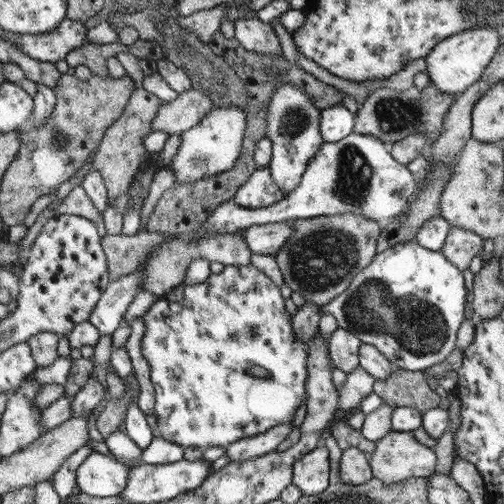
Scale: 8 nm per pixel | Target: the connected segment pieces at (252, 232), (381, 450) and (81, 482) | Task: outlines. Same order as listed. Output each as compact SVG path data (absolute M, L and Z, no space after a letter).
M279 222L279 224L241 228L235 234L241 234L241 238L247 244L247 248L251 250L251 254L275 256L279 252L279 248L285 244L285 240L291 236L291 232L293 232L291 222Z
M389 432L379 442L375 442L375 452L369 456L369 468L373 472L373 478L379 478L387 486L393 486L409 478L429 478L435 472L435 464L435 450L419 444L413 432Z
M97 452L89 454L75 472L75 482L83 494L89 496L121 496L127 490L131 478L131 468L101 456Z

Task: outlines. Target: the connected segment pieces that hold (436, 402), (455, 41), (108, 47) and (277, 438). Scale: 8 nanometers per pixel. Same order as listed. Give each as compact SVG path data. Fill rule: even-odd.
M399 368L387 380L373 382L373 394L393 408L415 408L425 414L433 408L441 408L441 396L435 394L429 386L429 380L421 370L403 370Z
M485 24L475 26L471 30L455 32L449 38L441 40L429 54L427 54L427 74L433 84L437 84L445 92L457 92L463 94L473 84L479 84L479 80L485 74L485 66L493 60L497 48L499 48L499 28L501 24Z
M105 44L105 46L81 46L77 50L71 50L65 56L67 66L79 66L79 64L87 64L91 68L93 76L101 76L101 78L109 78L109 72L105 68L105 60L111 56L117 56L121 52L119 44Z
M295 416L291 422L277 424L275 428L269 428L269 432L265 432L265 434L251 436L249 440L237 440L237 444L229 444L227 458L231 462L245 462L245 460L263 456L267 452L275 452L275 448L289 436L291 430L295 430Z

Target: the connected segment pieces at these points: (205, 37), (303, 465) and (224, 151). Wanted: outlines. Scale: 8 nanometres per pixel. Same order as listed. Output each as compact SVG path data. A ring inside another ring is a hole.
M221 4L221 6L215 6L213 10L199 10L199 12L193 12L191 16L179 18L179 24L191 28L203 44L209 44L209 38L213 36L213 32L219 32L219 26L227 18L227 12L229 12L229 6Z
M319 444L309 454L301 456L299 462L293 464L293 480L303 496L315 496L327 488L329 476L329 452L323 444Z
M221 104L213 108L197 126L181 134L181 144L177 156L171 162L177 182L199 182L203 176L213 176L217 172L229 172L241 154L241 138L245 138L245 112L233 104Z

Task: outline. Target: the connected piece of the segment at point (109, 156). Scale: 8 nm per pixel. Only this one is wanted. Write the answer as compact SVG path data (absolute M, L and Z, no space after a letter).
M145 88L137 90L129 104L123 108L123 116L111 124L101 140L101 146L97 148L97 152L91 156L91 164L87 168L87 174L89 172L95 172L99 174L99 178L103 178L105 182L105 190L107 190L107 200L109 204L127 192L127 188L131 188L131 182L135 178L135 174L143 168L141 166L141 156L147 156L147 148L145 148L145 138L153 132L153 118L157 116L159 108L165 106L165 102L161 98L157 98L155 94L147 92Z

